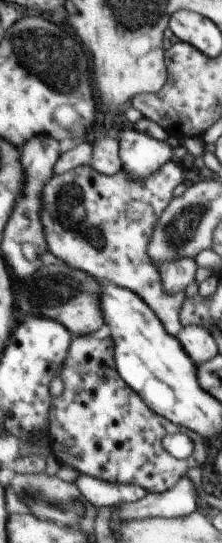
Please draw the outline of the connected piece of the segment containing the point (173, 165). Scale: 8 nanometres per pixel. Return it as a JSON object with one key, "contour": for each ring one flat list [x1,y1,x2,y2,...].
{"contour":[[178,161,165,162,145,180,129,178,127,172,103,175,90,165,55,174,41,190,41,224,47,250,73,268,79,268,101,282,135,292,159,318,173,337,183,328,180,311,185,292,167,293,159,266,147,256,147,246,161,212,173,200,173,191,184,182]]}

